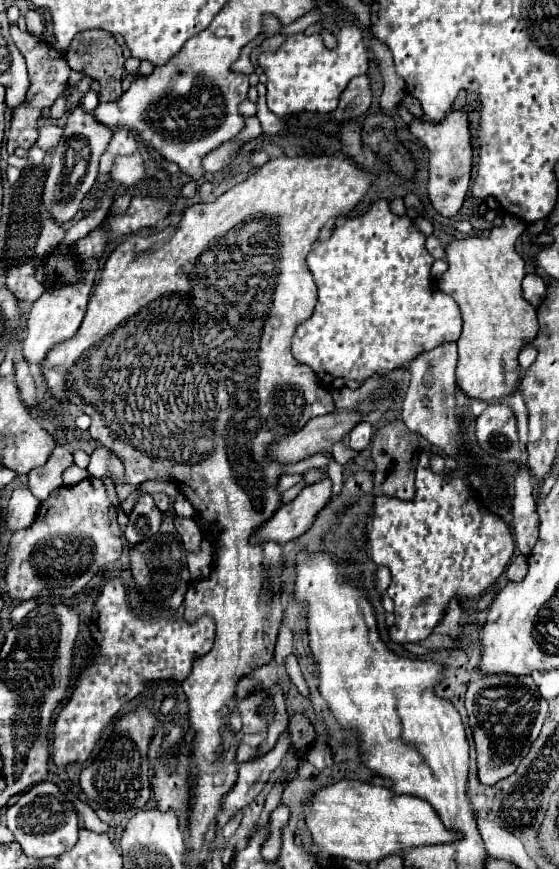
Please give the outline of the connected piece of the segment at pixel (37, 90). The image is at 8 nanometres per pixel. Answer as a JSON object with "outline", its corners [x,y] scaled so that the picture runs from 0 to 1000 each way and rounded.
{"outline":[[[29,26],[18,29],[18,40],[21,40],[29,54],[36,56],[36,61],[43,63],[47,75],[50,75],[50,86],[54,86],[54,102],[50,102],[47,116],[29,128],[23,128],[21,131],[21,146],[18,146],[18,153],[14,153],[14,176],[21,178],[29,170],[36,169],[50,173],[66,162],[66,138],[73,133],[75,127],[79,124],[89,124],[93,119],[122,100],[125,77],[118,72],[118,68],[97,54],[86,54],[82,49],[68,47],[50,36],[36,36]]]}

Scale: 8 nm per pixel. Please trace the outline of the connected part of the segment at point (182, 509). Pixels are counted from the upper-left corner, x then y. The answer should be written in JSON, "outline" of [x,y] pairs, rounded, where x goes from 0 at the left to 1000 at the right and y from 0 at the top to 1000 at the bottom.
{"outline":[[[318,570],[311,577],[311,588],[318,595],[333,595],[333,597],[351,597],[351,588],[343,583],[343,579],[336,579],[336,574],[329,570]]]}

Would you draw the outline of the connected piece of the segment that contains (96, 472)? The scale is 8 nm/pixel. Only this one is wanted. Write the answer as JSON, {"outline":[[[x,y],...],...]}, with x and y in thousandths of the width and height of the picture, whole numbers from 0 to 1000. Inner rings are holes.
{"outline":[[[190,514],[168,517],[168,521],[161,524],[161,535],[157,535],[161,549],[193,551],[193,554],[211,554],[222,549],[218,528],[208,524],[197,524],[197,521],[200,519],[193,519]]]}

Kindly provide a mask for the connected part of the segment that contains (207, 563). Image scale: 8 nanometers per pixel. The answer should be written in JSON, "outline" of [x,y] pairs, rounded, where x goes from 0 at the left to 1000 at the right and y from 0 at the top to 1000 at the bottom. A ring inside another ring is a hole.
{"outline":[[[365,618],[361,634],[358,636],[336,636],[336,652],[340,652],[343,666],[372,664],[379,657],[379,646],[383,646],[383,632],[379,632],[379,625]]]}

